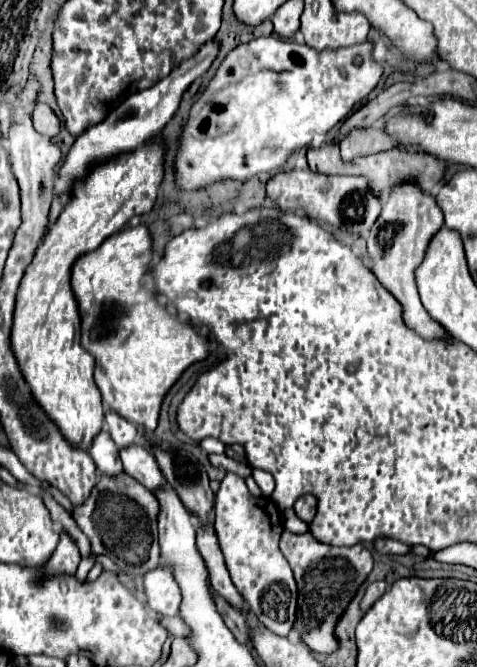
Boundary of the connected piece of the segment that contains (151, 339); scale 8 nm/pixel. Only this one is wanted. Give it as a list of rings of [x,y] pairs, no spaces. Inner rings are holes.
[[[144,224],[124,228],[96,252],[76,260],[72,288],[82,312],[82,346],[96,358],[94,376],[102,400],[126,420],[154,432],[164,396],[188,366],[208,358],[210,344],[194,326],[180,322],[166,306],[160,306],[156,292],[142,288],[150,260],[150,230]]]

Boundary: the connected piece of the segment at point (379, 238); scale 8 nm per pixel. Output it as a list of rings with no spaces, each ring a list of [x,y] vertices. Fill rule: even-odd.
[[[408,180],[408,182],[398,184],[390,192],[390,198],[384,202],[382,214],[374,222],[374,226],[370,230],[370,236],[368,236],[368,254],[370,254],[372,262],[374,262],[372,272],[382,282],[382,286],[388,292],[392,292],[398,298],[398,302],[404,306],[406,324],[410,328],[414,328],[426,340],[442,338],[446,334],[446,330],[438,322],[434,322],[430,318],[430,314],[424,310],[424,306],[420,302],[420,296],[418,296],[414,270],[424,260],[430,238],[442,226],[444,226],[442,208],[438,206],[436,198],[422,192],[414,182]]]

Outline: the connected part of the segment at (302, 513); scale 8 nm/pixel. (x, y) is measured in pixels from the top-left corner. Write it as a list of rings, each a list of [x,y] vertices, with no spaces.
[[[312,494],[300,496],[294,504],[294,512],[304,520],[304,522],[312,522],[314,514],[316,514],[316,498]]]

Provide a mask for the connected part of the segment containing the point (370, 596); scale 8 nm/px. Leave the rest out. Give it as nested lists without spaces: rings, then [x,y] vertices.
[[[374,582],[368,586],[366,594],[364,594],[364,600],[362,600],[362,610],[368,612],[372,608],[372,604],[388,590],[388,584],[386,582]]]

